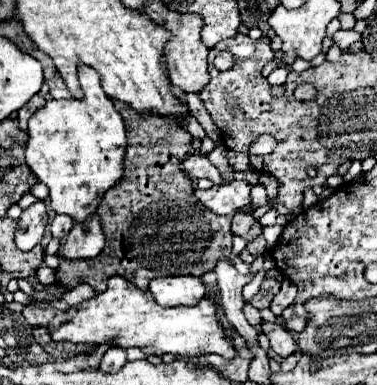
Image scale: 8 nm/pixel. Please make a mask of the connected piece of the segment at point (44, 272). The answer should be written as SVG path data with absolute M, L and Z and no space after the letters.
M41 264L39 270L37 270L37 282L39 282L41 286L51 286L51 284L55 284L55 272L53 272L51 268L47 268L45 264Z

